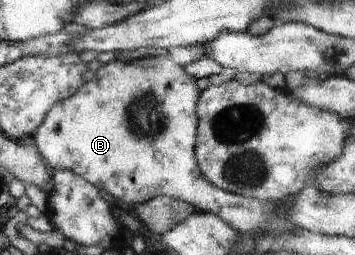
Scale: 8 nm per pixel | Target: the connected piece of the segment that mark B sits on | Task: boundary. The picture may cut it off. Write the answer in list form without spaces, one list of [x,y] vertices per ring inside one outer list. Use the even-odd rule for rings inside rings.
[[[162,55],[126,62],[113,60],[94,67],[96,72],[93,78],[84,82],[74,96],[52,106],[44,122],[32,135],[39,154],[52,170],[71,170],[100,192],[120,198],[125,207],[139,205],[162,195],[189,202],[202,213],[215,214],[238,232],[246,232],[255,238],[262,235],[284,237],[300,232],[287,215],[288,202],[275,203],[226,192],[203,177],[195,159],[198,124],[196,104],[201,91],[196,86],[196,79],[184,70],[184,66],[170,56]]]

